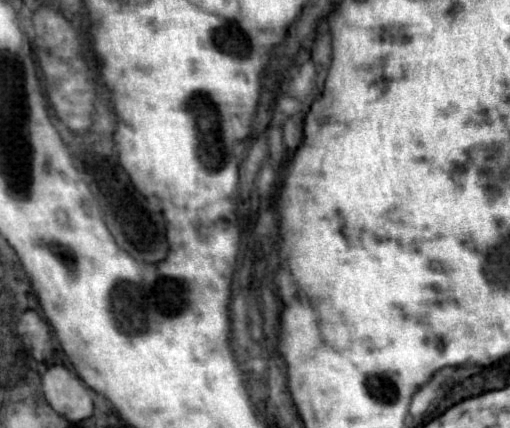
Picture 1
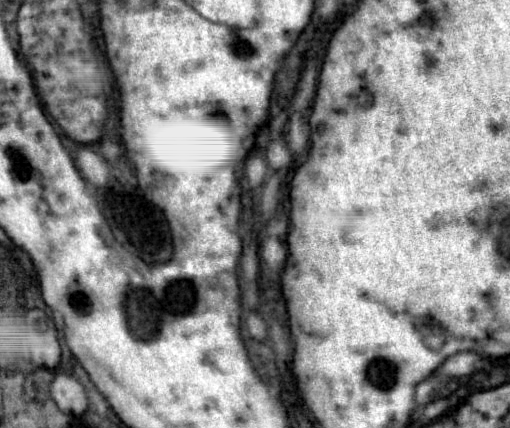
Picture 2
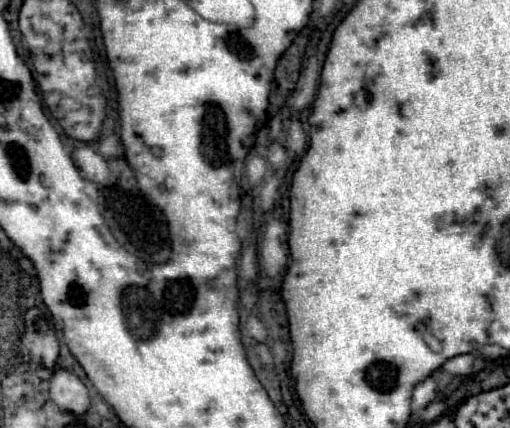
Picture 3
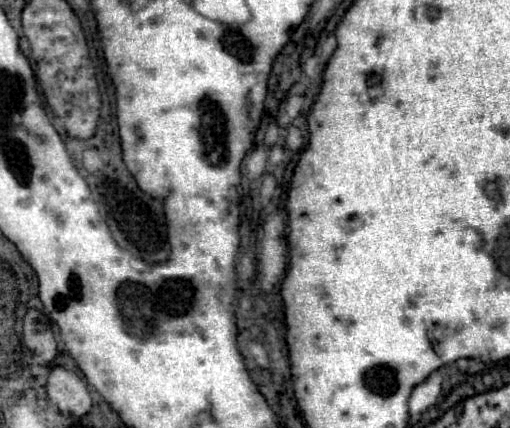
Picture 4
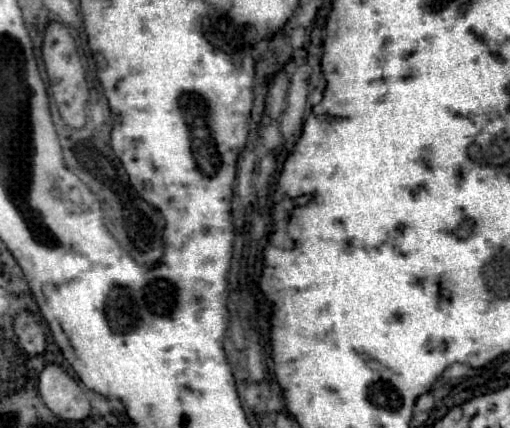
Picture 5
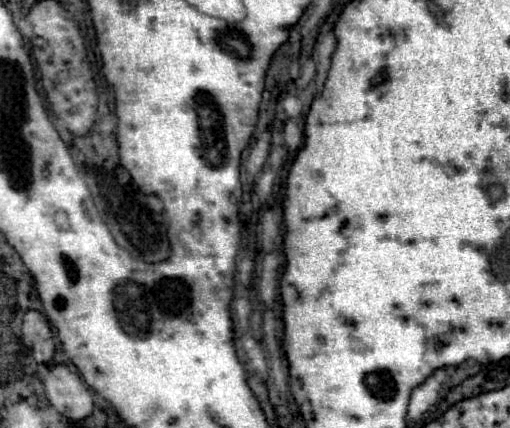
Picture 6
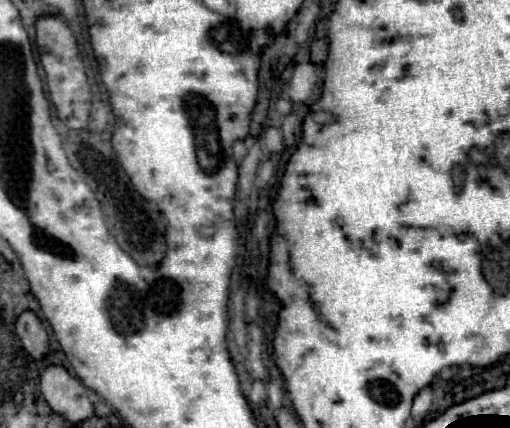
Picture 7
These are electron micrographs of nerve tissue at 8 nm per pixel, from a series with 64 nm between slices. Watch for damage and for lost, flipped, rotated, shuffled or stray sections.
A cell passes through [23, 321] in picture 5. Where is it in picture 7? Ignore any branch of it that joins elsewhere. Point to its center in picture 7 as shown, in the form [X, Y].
[35, 339]

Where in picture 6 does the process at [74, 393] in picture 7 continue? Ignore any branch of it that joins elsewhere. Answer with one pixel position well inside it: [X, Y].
[65, 392]

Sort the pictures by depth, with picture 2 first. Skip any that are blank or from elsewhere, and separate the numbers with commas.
2, 3, 4, 6, 1, 7, 5

